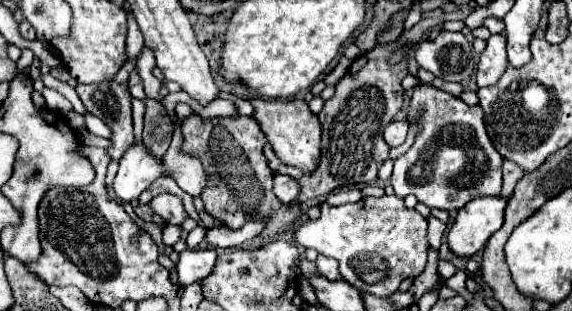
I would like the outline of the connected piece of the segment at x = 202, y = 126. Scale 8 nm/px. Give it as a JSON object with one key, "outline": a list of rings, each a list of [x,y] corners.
{"outline":[[[192,115],[182,121],[182,135],[182,153],[198,157],[208,175],[208,183],[200,195],[206,213],[220,219],[224,227],[238,229],[246,221],[262,221],[264,229],[258,237],[270,241],[302,221],[300,203],[286,205],[272,191],[274,173],[262,153],[266,137],[252,117],[218,117],[206,121]]]}

